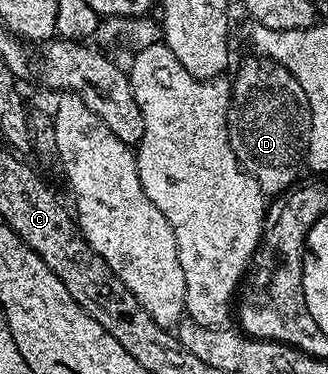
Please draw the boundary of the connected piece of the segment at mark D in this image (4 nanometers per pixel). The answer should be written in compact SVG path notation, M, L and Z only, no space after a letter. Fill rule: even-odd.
M251 55L231 81L231 110L227 112L227 134L240 167L253 179L257 179L264 195L286 194L300 180L299 168L302 170L305 165L307 135L310 131L311 111L307 107L305 91L301 91L301 83L297 83L294 75L275 61Z

